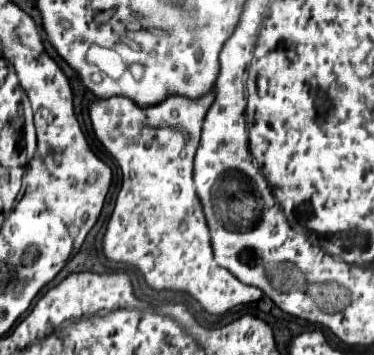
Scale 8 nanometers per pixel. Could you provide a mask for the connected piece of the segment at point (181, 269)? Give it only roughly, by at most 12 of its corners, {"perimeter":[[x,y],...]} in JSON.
{"perimeter":[[214,88],[94,100],[122,168],[102,238],[153,291],[222,316],[264,294],[214,262],[192,162]]}

